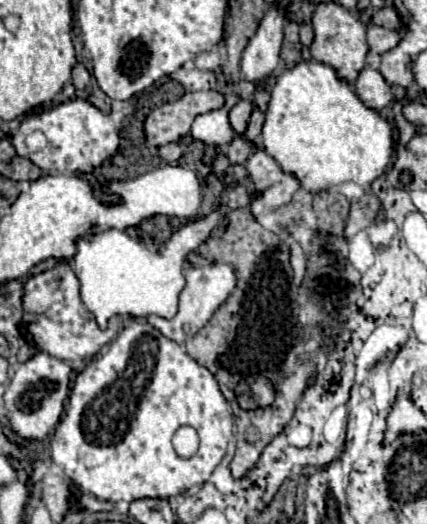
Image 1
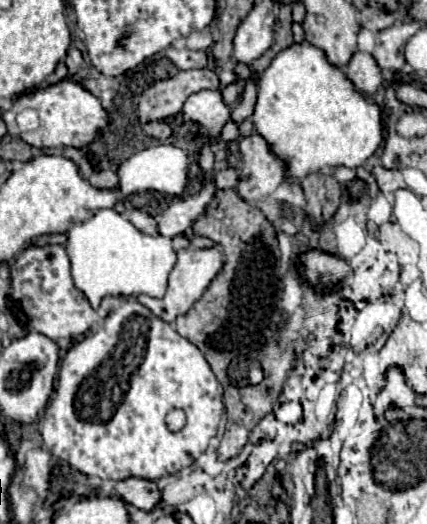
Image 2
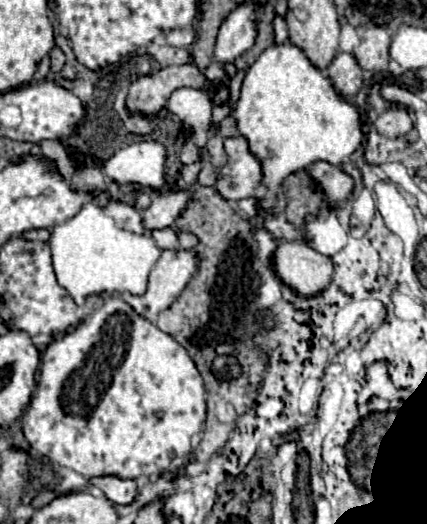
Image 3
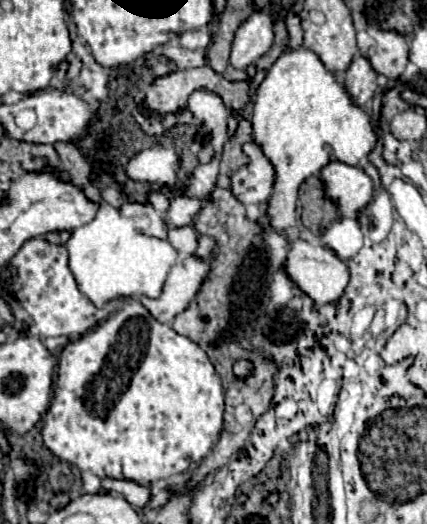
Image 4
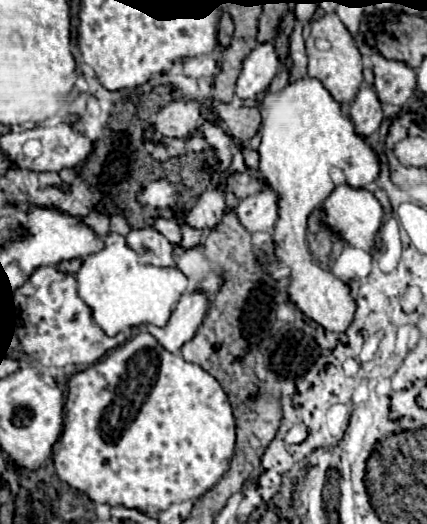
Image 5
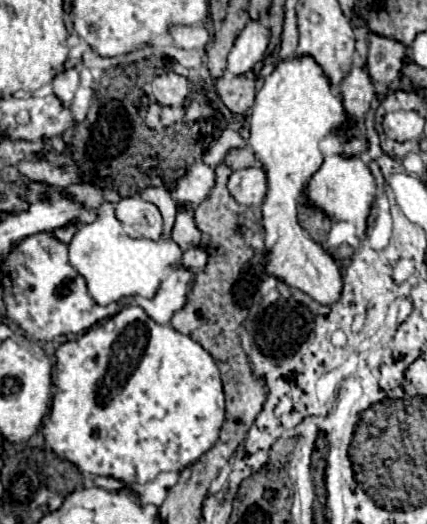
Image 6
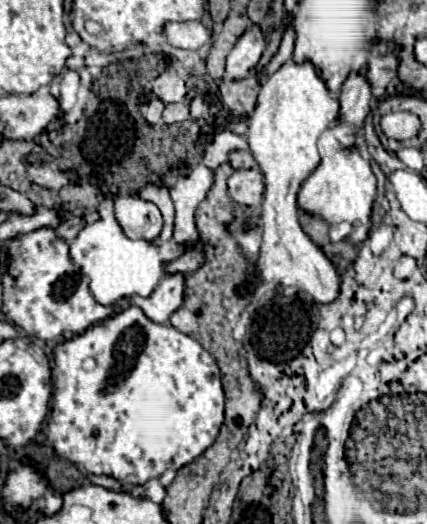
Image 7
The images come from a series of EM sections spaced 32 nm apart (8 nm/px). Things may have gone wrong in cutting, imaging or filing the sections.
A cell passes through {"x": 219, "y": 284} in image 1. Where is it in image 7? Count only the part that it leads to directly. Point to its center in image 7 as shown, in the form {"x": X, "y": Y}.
{"x": 167, "y": 297}

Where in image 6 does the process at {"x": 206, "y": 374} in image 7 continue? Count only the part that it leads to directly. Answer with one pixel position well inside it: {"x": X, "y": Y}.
{"x": 134, "y": 399}

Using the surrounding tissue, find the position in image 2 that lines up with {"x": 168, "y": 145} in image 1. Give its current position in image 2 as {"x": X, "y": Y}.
{"x": 160, "y": 124}

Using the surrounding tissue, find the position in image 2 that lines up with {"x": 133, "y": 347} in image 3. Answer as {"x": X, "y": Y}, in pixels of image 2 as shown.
{"x": 151, "y": 350}

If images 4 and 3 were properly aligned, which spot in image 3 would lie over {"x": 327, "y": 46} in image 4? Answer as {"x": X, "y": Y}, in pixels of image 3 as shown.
{"x": 310, "y": 44}

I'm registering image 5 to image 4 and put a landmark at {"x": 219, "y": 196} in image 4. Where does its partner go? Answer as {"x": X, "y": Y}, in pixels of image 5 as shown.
{"x": 228, "y": 224}

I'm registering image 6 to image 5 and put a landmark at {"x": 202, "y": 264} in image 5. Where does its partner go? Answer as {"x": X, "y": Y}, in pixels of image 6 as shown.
{"x": 193, "y": 236}

